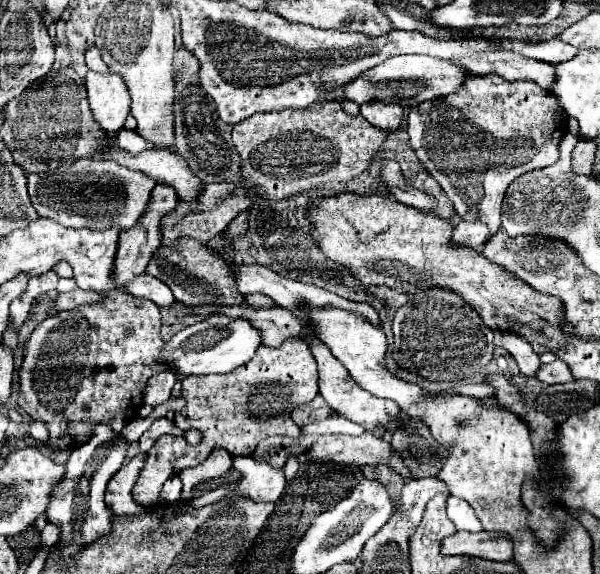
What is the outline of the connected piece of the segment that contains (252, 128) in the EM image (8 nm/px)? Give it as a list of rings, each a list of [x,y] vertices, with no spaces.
[[[314,103],[306,109],[254,113],[236,123],[232,131],[246,179],[258,183],[268,199],[284,199],[306,187],[358,177],[366,171],[374,153],[380,151],[386,137],[386,131],[372,127],[362,115],[348,117],[340,103]]]

